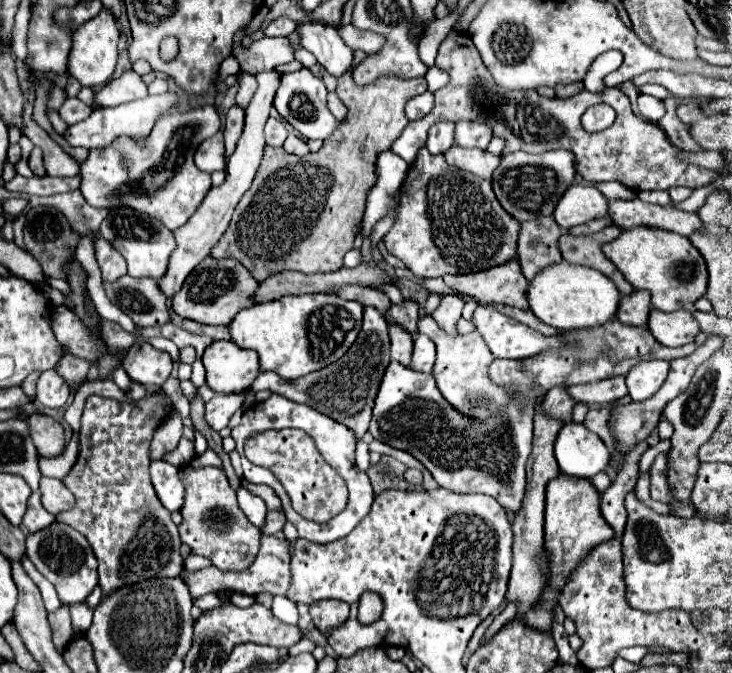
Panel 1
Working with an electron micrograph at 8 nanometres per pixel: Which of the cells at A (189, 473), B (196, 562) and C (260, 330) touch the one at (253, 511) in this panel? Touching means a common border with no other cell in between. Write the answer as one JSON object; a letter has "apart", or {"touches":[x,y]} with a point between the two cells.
{"A":{"touches":[245,513]},"B":"apart","C":"apart"}

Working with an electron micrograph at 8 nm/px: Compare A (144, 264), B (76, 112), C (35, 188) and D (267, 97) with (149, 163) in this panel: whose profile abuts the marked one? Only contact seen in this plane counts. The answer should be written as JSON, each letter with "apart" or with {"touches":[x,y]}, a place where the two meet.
{"A":{"touches":[145,214]},"B":"apart","C":{"touches":[81,181]},"D":{"touches":[193,211]}}

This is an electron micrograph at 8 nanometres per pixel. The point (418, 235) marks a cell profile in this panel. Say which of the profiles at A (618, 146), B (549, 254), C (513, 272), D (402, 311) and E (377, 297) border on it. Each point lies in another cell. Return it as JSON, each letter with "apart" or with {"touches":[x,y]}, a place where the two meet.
{"A":{"touches":[416,156]},"B":{"touches":[517,239]},"C":{"touches":[480,270]},"D":"apart","E":"apart"}

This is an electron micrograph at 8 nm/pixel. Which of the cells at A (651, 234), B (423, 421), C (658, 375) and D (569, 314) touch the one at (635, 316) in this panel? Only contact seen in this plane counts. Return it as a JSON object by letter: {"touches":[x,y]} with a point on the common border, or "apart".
{"A":{"touches":[646,291]},"B":{"touches":[629,324]},"C":"apart","D":{"touches":[617,306]}}

